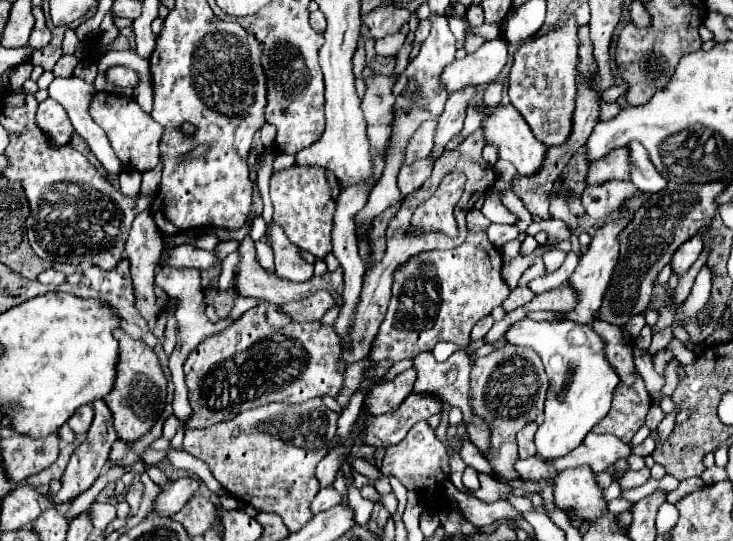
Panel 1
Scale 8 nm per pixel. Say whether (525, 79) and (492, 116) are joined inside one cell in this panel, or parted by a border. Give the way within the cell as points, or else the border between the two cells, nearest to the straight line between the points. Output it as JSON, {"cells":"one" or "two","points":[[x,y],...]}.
{"cells":"two","points":[[511,103],[513,107],[516,107],[521,112],[525,121],[529,124],[533,135],[548,148]]}

